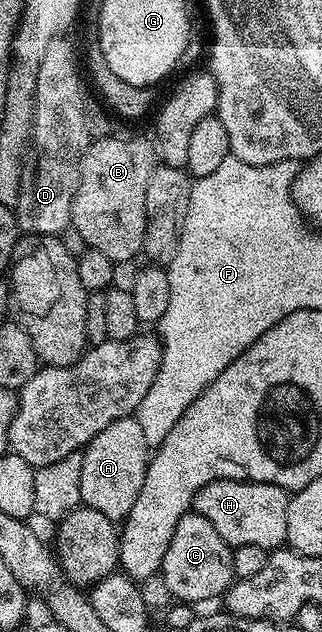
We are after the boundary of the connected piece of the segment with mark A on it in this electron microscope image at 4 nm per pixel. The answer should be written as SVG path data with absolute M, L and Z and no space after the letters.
M135 416L114 420L82 452L81 502L87 508L106 515L111 521L121 522L138 499L150 460L150 447L140 421Z

